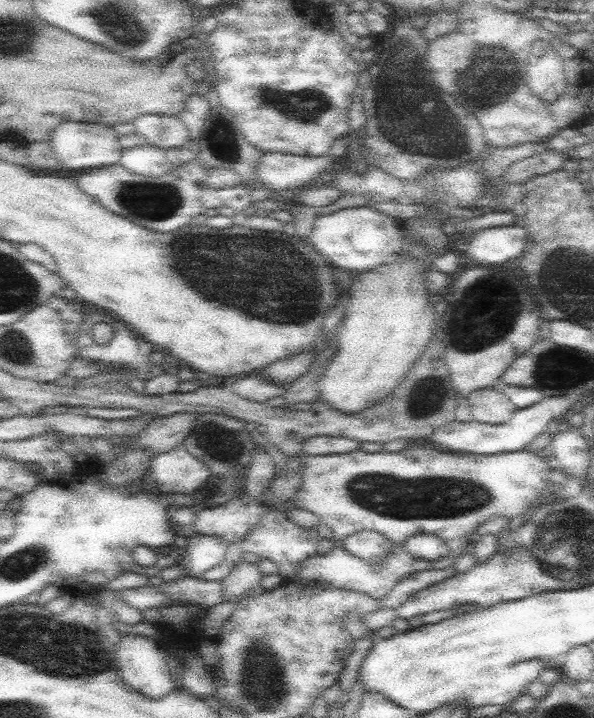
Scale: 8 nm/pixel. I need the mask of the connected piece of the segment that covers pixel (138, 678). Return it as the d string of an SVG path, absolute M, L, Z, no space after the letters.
M119 634L119 642L113 648L115 648L117 660L119 660L119 674L123 676L127 686L131 686L133 690L141 692L143 696L151 696L151 698L159 698L159 696L165 696L175 690L177 684L173 682L173 676L169 674L171 670L167 668L165 652L159 648L157 640L139 636L139 634Z

